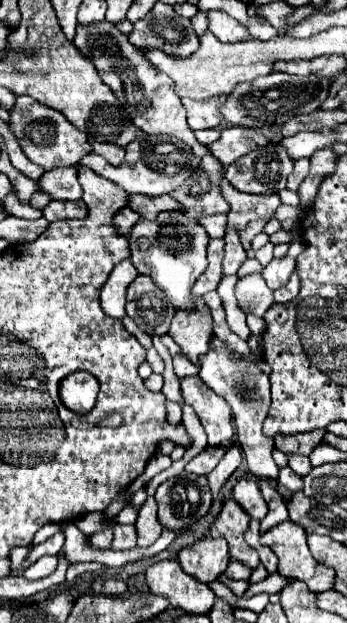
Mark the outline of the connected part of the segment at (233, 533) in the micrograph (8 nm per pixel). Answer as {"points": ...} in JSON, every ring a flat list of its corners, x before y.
{"points":[[230,497,222,511,218,513,218,517,214,519,214,523,210,525,210,535,212,537,224,537,228,541,230,547,230,557,242,561,248,567,256,567,258,555,256,549,248,547,244,541,244,531,248,529,248,515,244,515,244,509,238,507,238,503]]}

